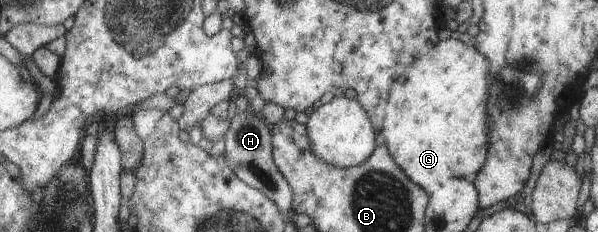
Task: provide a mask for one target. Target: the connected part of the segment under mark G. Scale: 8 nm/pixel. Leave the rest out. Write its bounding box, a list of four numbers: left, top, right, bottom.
[382,37,489,194]

